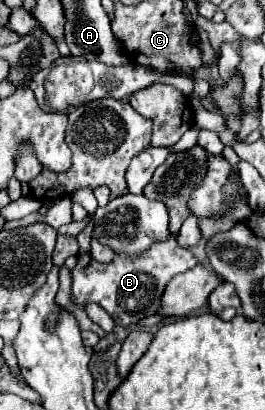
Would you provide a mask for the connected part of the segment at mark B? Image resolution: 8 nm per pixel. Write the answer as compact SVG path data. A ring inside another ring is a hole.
M92 223L78 235L80 255L78 255L78 265L72 269L72 299L80 305L90 301L102 305L106 313L116 321L116 325L122 327L136 325L142 317L154 315L156 309L160 307L160 297L166 283L174 275L184 273L196 267L198 263L188 249L182 249L176 243L176 237L170 237L164 243L154 243L148 249L148 253L142 257L122 259L116 255L110 265L102 265L90 257L90 233L92 233Z

